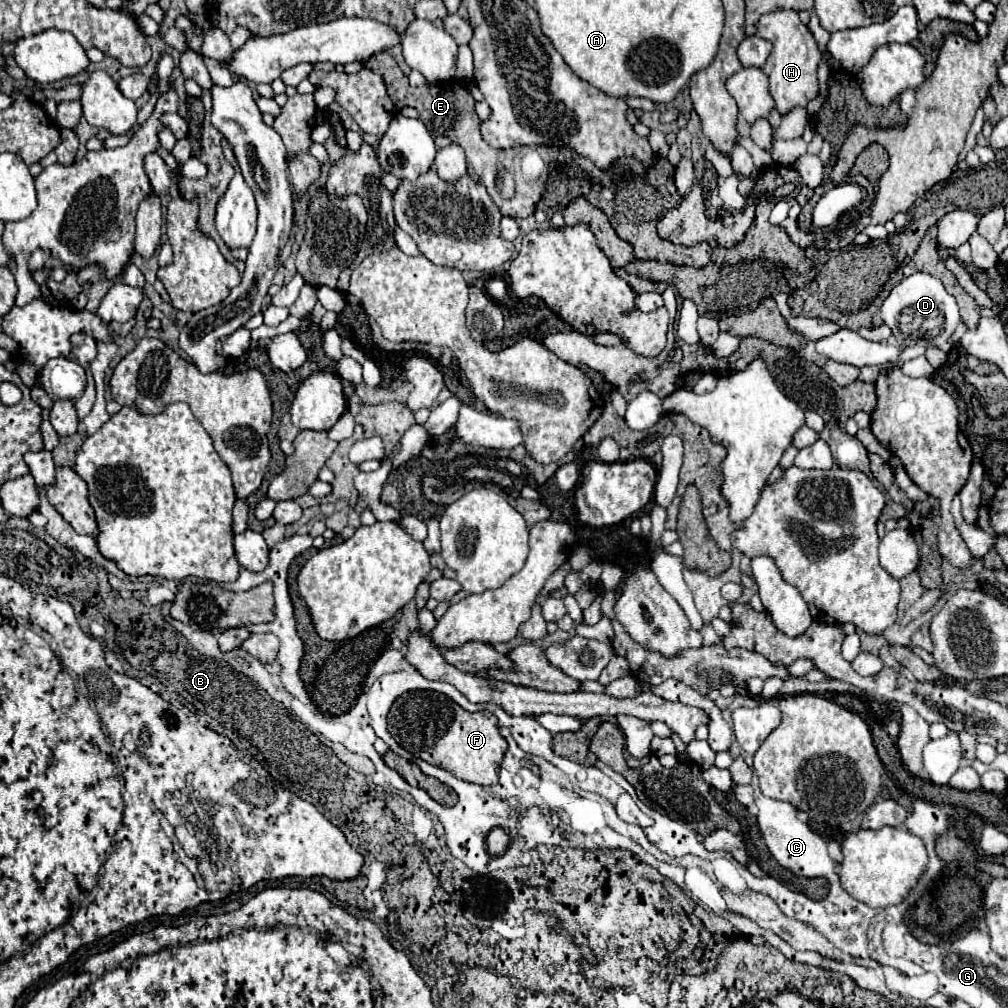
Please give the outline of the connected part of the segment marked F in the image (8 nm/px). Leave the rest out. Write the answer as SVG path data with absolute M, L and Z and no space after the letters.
M413 690L401 694L393 702L387 722L397 744L415 758L439 766L463 782L481 786L497 784L499 764L507 750L507 742L499 734L497 718L491 712L467 712L445 694Z

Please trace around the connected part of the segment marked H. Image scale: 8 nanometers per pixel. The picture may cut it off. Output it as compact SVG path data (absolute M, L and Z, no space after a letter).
M777 10L759 18L757 36L773 44L773 52L767 58L763 70L771 82L771 96L781 114L787 114L795 106L807 106L819 94L817 64L821 60L821 50L811 34L811 30L799 20L793 10Z

